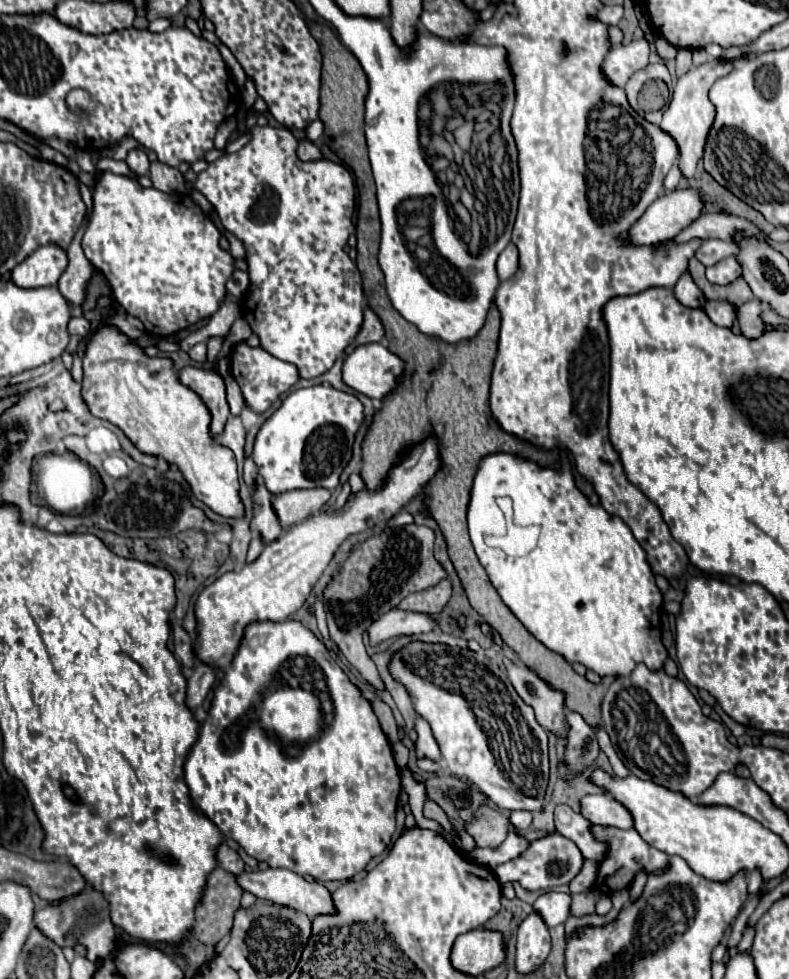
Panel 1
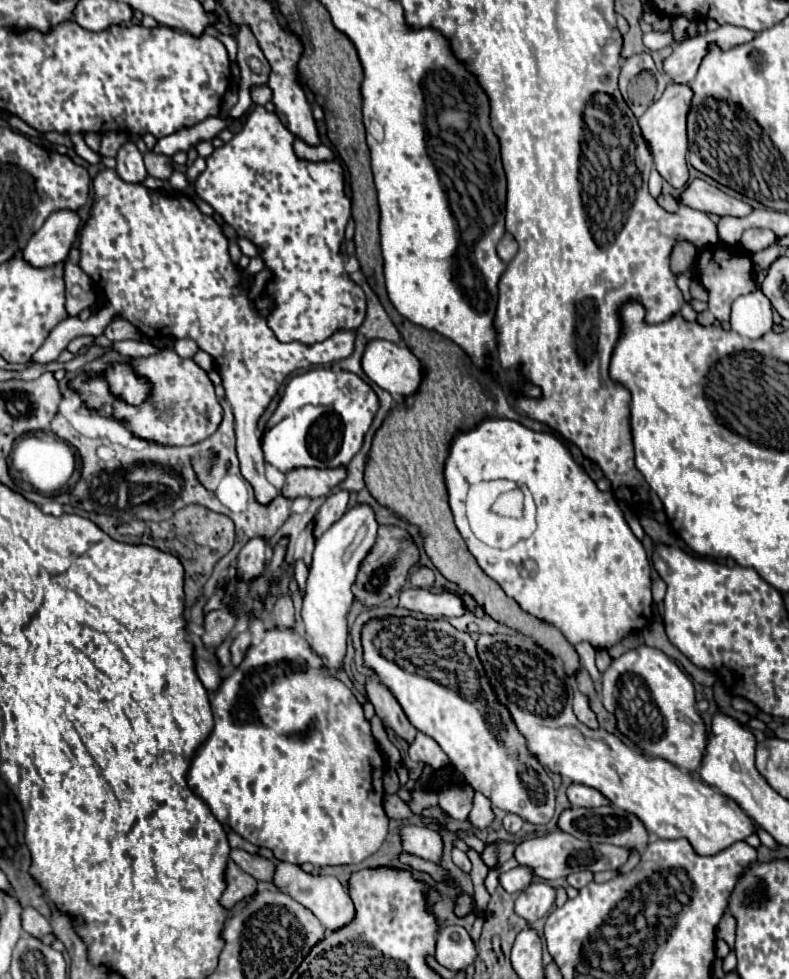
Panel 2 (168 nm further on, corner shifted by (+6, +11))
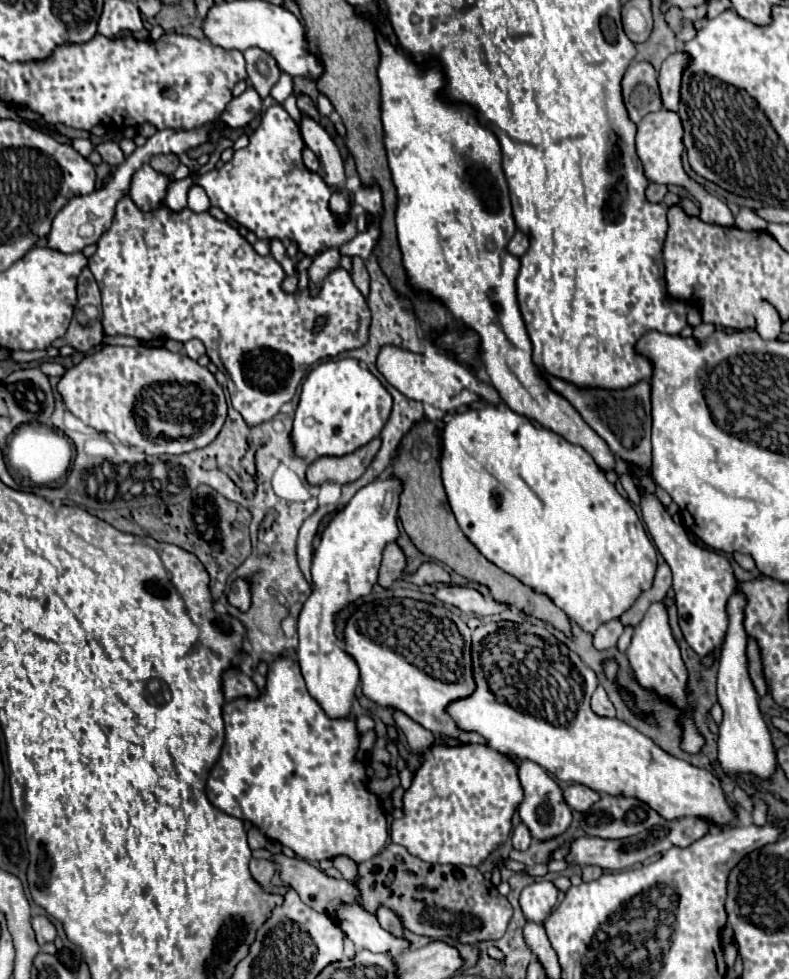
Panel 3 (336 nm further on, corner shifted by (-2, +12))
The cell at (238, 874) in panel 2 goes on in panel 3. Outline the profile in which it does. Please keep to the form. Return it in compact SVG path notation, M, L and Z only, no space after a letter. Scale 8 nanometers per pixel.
M251 860L249 862L249 872L251 872L251 876L261 884L261 888L269 888L269 880L273 878L273 874L275 874L275 864L273 862L269 862L269 860Z

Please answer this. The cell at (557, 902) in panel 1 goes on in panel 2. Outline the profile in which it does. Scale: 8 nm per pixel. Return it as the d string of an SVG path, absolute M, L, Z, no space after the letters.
M543 881L531 883L525 891L519 893L515 901L515 913L527 923L533 923L545 917L555 903L555 889Z

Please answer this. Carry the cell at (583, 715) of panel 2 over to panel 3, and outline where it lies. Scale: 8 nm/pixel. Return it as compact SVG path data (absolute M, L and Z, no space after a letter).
M597 686L593 698L591 698L591 710L597 714L597 716L605 716L605 718L613 718L615 716L615 708L613 704L609 702L603 686Z

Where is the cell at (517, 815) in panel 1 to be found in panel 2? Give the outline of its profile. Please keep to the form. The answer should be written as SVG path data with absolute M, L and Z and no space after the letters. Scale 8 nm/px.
M507 815L505 819L503 819L503 827L507 829L507 833L519 833L521 831L521 827L523 827L523 819L519 817L519 815Z

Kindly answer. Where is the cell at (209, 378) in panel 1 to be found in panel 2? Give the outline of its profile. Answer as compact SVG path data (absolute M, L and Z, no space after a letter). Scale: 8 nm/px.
M165 349L149 357L131 357L127 365L131 367L135 375L151 383L151 391L149 391L151 397L147 397L139 407L129 405L123 399L111 395L107 387L105 371L99 371L95 375L83 371L69 381L69 387L81 395L83 403L89 409L101 411L109 407L111 415L117 421L127 423L133 435L163 447L181 447L181 445L201 443L219 427L223 409L217 403L214 384L207 377L207 373L199 365L195 365L193 359L183 359L173 349Z

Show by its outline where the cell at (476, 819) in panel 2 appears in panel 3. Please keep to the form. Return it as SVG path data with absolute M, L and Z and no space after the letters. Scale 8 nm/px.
M479 744L431 746L425 752L423 766L413 776L411 788L405 792L405 816L391 824L391 840L425 862L479 866L493 848L507 840L513 812L521 800L523 788L517 778L517 764L503 754Z

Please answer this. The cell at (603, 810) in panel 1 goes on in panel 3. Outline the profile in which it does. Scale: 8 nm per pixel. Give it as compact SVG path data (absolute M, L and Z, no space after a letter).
M571 784L571 786L563 792L563 796L565 796L565 802L567 802L573 810L577 810L577 812L589 810L589 808L601 798L599 792L587 788L587 786L583 786L583 784Z

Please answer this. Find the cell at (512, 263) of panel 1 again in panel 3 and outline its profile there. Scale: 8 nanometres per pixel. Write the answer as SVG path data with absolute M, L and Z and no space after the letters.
M515 232L515 236L509 240L509 246L507 250L513 254L513 256L523 256L529 248L529 238L523 234L523 232Z

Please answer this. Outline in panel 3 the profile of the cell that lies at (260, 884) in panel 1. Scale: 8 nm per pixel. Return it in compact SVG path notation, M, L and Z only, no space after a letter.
M341 902L333 916L339 922L343 934L355 944L355 948L391 952L393 956L397 956L409 944L405 938L395 938L387 930L383 930L377 918L357 902Z

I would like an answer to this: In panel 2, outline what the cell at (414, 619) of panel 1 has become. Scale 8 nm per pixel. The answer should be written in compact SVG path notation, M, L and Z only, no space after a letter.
M407 589L401 593L401 607L411 611L419 611L425 617L459 617L465 613L465 605L461 605L459 595L441 591L433 593L429 589Z

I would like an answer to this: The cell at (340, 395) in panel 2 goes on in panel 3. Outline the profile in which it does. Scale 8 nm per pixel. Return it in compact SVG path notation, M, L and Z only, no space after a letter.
M343 358L343 360L329 360L313 368L307 378L303 380L301 388L301 398L295 410L293 418L293 430L291 430L291 444L293 444L293 454L311 460L311 454L317 456L345 456L361 446L369 444L373 438L377 438L389 418L391 412L391 394L385 390L385 386L367 370L363 368L357 360L353 358Z

